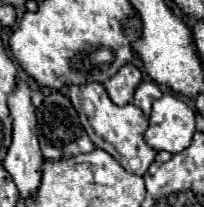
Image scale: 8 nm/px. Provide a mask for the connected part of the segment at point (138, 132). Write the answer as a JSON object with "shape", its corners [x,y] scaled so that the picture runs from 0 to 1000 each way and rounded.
{"shape":[[[500,401],[343,411],[333,469],[353,478],[353,498],[392,556],[392,594],[412,604],[431,662],[451,671],[451,691],[471,710],[520,720],[539,749],[559,749],[632,836],[706,845],[725,826],[735,787],[765,758],[765,729],[706,691],[696,643],[725,614],[725,575],[667,507],[598,507],[598,517],[559,507]]]}

